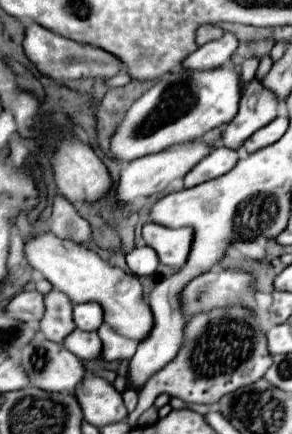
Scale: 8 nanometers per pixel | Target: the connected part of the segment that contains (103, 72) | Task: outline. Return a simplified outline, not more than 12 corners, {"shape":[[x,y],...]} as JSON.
{"shape":[[26,24],[24,54],[56,82],[122,72],[112,54]]}

